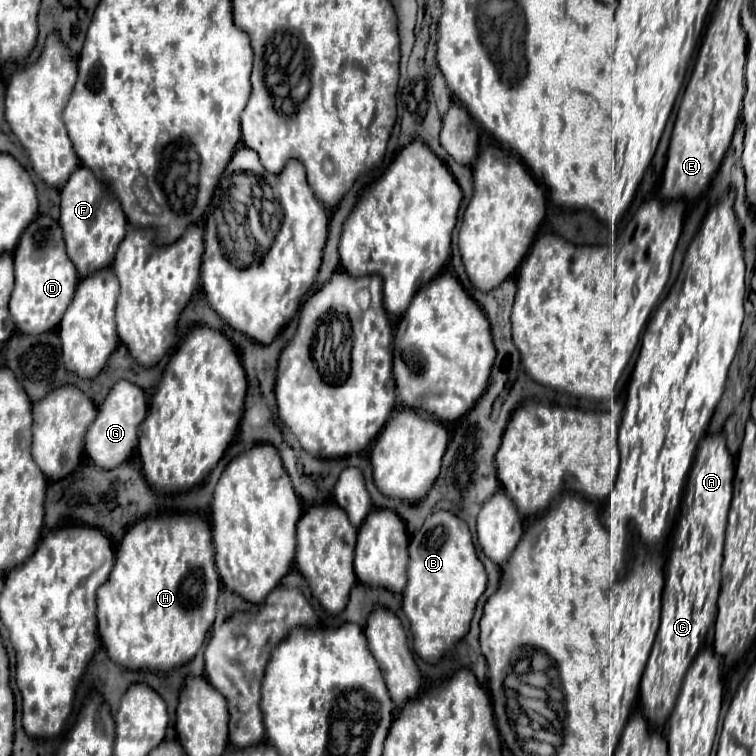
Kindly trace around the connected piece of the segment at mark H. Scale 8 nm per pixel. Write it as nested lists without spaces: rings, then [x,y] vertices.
[[[179,514],[165,518],[143,518],[139,524],[131,526],[121,540],[111,576],[97,594],[99,638],[109,660],[125,670],[151,670],[161,676],[191,662],[215,622],[219,590],[221,580],[215,570],[211,528],[201,516]]]

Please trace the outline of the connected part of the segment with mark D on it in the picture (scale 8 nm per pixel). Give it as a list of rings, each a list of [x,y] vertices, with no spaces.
[[[37,216],[21,236],[13,252],[13,264],[15,288],[11,292],[9,310],[15,328],[21,334],[31,336],[57,328],[77,288],[75,266],[71,264],[71,260],[67,260],[67,254],[63,252],[63,230],[59,228],[59,222],[49,216]]]

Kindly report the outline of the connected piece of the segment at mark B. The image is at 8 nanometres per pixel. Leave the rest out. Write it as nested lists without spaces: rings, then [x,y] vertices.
[[[435,512],[431,514],[423,528],[411,536],[409,544],[409,568],[407,568],[407,586],[403,592],[403,612],[411,624],[413,632],[413,648],[415,652],[429,664],[439,662],[449,652],[455,650],[457,642],[469,632],[469,624],[477,606],[477,600],[487,588],[487,572],[477,558],[471,532],[467,524],[453,516],[451,512]]]

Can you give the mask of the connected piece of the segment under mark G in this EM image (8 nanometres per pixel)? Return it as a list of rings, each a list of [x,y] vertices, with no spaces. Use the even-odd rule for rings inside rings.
[[[119,380],[111,388],[105,402],[97,408],[97,412],[99,414],[95,422],[87,430],[85,452],[93,460],[93,464],[99,464],[99,468],[115,468],[115,464],[129,460],[139,442],[139,426],[147,416],[147,396],[139,386],[127,380]]]

